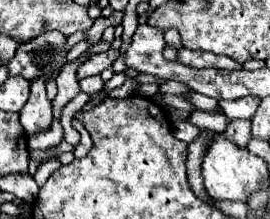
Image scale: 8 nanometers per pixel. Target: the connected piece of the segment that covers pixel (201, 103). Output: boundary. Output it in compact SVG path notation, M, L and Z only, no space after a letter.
M191 91L187 97L185 97L193 107L197 107L197 109L201 109L201 111L209 111L209 113L215 113L213 109L215 107L219 107L219 103L217 103L217 99L211 99L211 97L205 97L205 95L201 95L201 93L195 93L195 91Z

